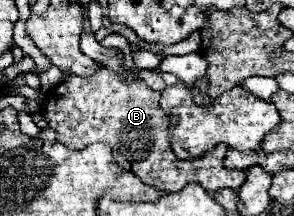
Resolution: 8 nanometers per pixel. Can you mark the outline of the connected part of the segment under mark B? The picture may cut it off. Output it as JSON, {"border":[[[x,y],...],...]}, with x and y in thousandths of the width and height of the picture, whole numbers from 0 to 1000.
{"border":[[[357,306],[303,361],[235,352],[180,398],[153,444],[139,519],[167,583],[194,602],[194,657],[241,694],[276,694],[316,657],[371,667],[418,787],[459,796],[493,852],[554,889],[609,889],[650,843],[684,852],[704,889],[752,870],[813,880],[840,833],[827,787],[759,778],[765,713],[779,704],[772,667],[738,667],[738,685],[656,750],[602,741],[575,676],[575,537],[541,500],[541,426],[520,426],[486,370],[418,389]]]}

